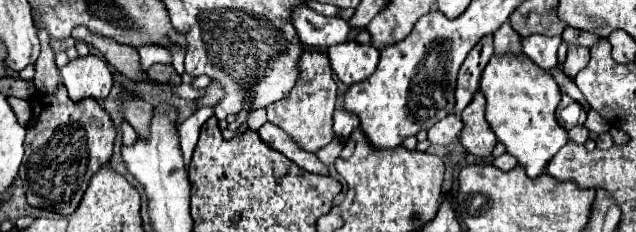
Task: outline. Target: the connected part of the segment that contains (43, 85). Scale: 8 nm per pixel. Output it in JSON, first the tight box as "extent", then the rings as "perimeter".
{"extent":[34,32,60,92],"perimeter":[[[38,32],[42,50],[40,56],[36,60],[36,76],[34,76],[34,84],[40,92],[52,92],[56,90],[56,86],[60,84],[60,72],[54,64],[54,52],[50,48],[50,40],[44,32]]]}

